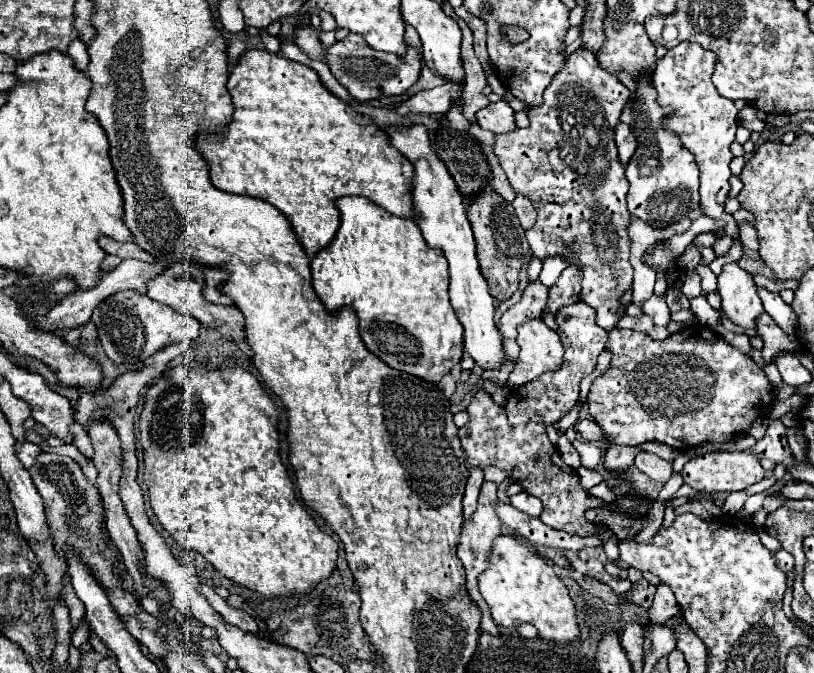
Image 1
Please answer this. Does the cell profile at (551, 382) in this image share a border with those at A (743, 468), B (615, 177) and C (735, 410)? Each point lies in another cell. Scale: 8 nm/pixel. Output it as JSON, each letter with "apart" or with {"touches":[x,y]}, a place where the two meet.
{"A":"apart","B":{"touches":[596,315]},"C":{"touches":[607,340]}}

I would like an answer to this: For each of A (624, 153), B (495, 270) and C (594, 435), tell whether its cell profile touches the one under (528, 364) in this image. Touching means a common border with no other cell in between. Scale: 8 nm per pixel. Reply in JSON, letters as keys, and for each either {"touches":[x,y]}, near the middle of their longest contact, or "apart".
{"A":"apart","B":"apart","C":"apart"}

